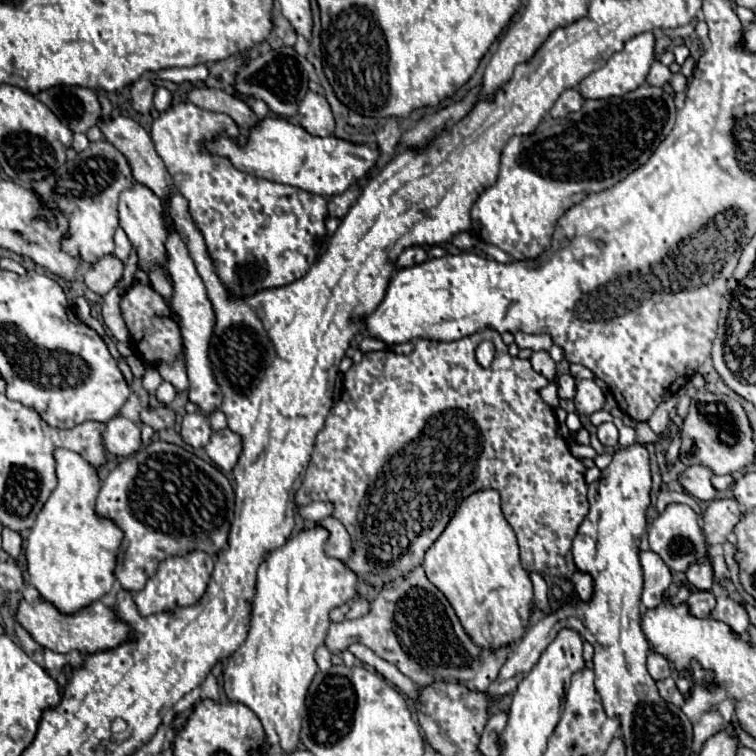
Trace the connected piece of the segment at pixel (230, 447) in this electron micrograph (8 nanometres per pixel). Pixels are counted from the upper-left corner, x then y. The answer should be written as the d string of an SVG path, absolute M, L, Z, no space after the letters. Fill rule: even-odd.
M230 429L214 431L210 445L206 445L206 453L222 471L232 471L242 453L242 437Z

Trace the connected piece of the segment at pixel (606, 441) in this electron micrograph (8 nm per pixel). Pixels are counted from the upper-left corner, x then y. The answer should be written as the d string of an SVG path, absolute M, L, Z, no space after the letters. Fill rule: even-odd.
M602 423L598 427L598 439L602 445L610 445L610 447L618 447L618 429L614 423Z

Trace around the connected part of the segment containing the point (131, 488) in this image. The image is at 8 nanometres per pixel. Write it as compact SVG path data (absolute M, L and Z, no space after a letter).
M154 441L148 447L142 447L126 461L118 463L110 471L100 489L96 501L96 513L102 519L114 521L124 531L124 543L118 549L114 575L124 591L138 593L144 587L144 583L154 575L162 559L186 553L190 549L202 549L210 555L216 555L222 549L226 549L226 533L234 517L234 491L230 487L230 481L214 465L202 461L200 457L178 445Z

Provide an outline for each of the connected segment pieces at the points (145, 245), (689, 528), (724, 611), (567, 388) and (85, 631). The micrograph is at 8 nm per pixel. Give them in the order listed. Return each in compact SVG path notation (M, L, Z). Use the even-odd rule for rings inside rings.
M134 181L134 185L126 191L120 193L120 201L118 201L118 215L120 215L120 227L126 231L130 243L136 247L138 251L138 259L140 259L140 267L144 271L148 271L150 263L160 263L164 265L166 255L164 255L164 241L166 241L166 227L162 225L162 203L158 199L158 195L148 189L146 185Z
M670 503L652 521L652 525L648 529L648 543L650 543L650 551L658 553L672 571L680 571L680 573L684 573L690 563L704 561L708 557L706 541L702 537L702 529L698 525L698 515L688 505L680 505L680 503Z
M722 591L722 595L716 599L716 607L712 609L710 619L726 623L732 629L732 633L736 633L738 637L742 637L750 625L748 615L742 609L742 605L734 601L726 591Z
M572 375L556 377L556 385L558 385L558 395L562 399L572 399L574 397L574 377Z
M42 599L36 601L34 605L22 601L16 621L22 623L42 647L58 651L58 653L70 653L72 649L80 651L80 653L100 653L100 651L116 649L118 645L134 639L134 629L118 617L116 609L104 605L102 601L96 601L88 607L84 607L76 615L62 615L62 613L58 613L58 609L54 609L54 605L42 601Z

